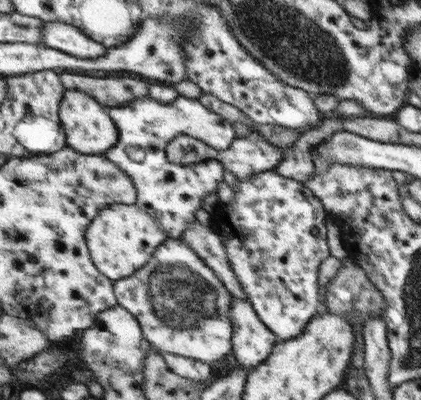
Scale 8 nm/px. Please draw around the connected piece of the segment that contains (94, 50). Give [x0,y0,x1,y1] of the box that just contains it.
[41,21,107,59]

